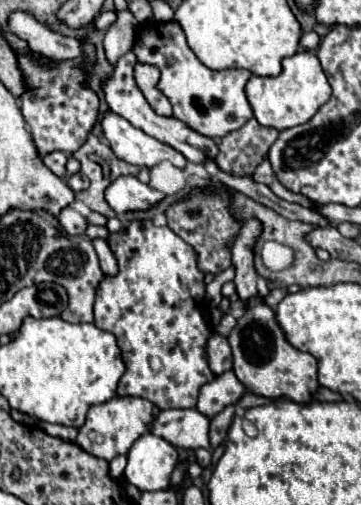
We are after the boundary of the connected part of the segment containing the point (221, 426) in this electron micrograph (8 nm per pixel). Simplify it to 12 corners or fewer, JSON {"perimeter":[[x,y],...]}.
{"perimeter":[[234,405],[210,419],[210,447],[226,439],[234,419]]}

